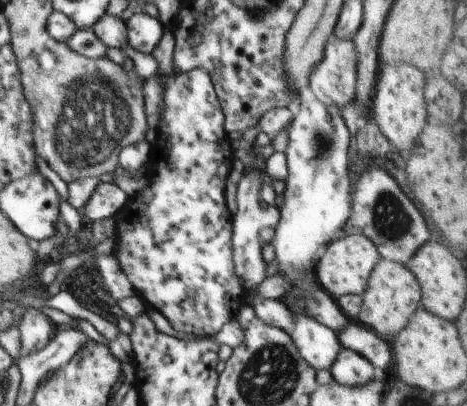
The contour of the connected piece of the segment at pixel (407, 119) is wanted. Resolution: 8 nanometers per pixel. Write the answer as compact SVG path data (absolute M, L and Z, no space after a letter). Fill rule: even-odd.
M379 63L377 84L375 85L369 117L399 152L411 150L417 136L421 134L423 126L430 121L424 99L426 82L423 74L411 64Z

